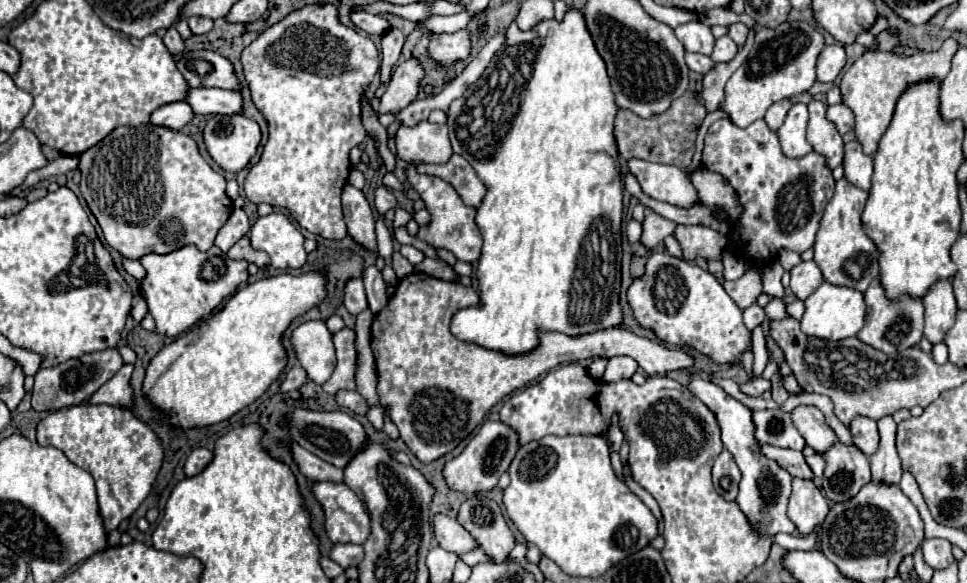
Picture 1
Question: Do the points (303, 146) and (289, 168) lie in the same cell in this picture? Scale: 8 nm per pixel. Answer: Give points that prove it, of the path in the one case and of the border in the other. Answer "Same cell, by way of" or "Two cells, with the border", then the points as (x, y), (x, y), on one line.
Same cell, by way of (297, 158)

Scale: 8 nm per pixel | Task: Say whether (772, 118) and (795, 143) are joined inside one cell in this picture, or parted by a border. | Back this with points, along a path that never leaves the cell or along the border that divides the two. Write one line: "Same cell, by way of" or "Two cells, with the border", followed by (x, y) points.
Two cells, with the border (777, 132), (778, 128), (780, 128), (780, 126), (784, 123), (786, 114), (788, 113), (788, 110), (793, 106), (793, 104)

